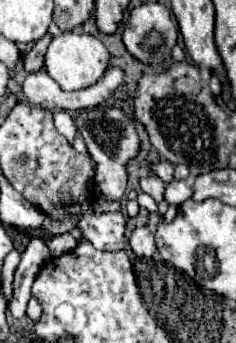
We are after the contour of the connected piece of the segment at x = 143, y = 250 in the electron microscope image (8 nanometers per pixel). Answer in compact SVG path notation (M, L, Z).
M136 228L130 236L130 248L136 256L142 258L150 258L156 252L156 242L154 242L154 234L150 232L150 228Z

